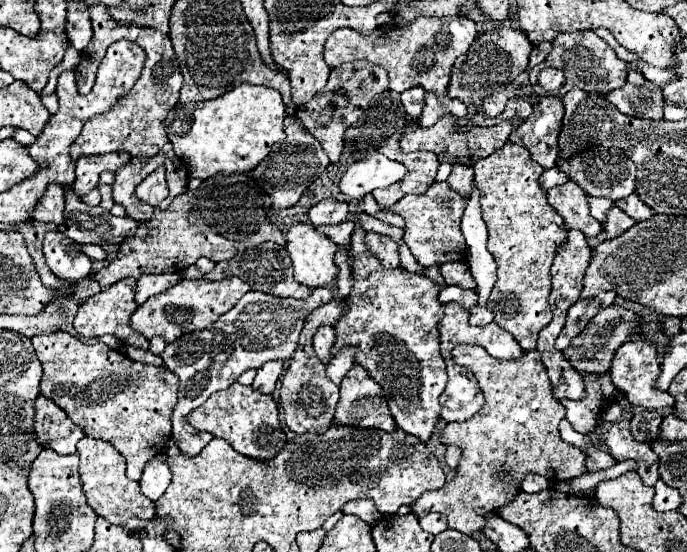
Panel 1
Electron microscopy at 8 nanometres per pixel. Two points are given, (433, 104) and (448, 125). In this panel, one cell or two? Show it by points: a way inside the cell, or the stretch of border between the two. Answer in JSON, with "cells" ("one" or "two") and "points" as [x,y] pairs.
{"cells":"two","points":[[417,121],[419,126],[426,128],[435,125],[436,121],[445,114],[454,114],[462,119],[466,114],[467,106]]}

